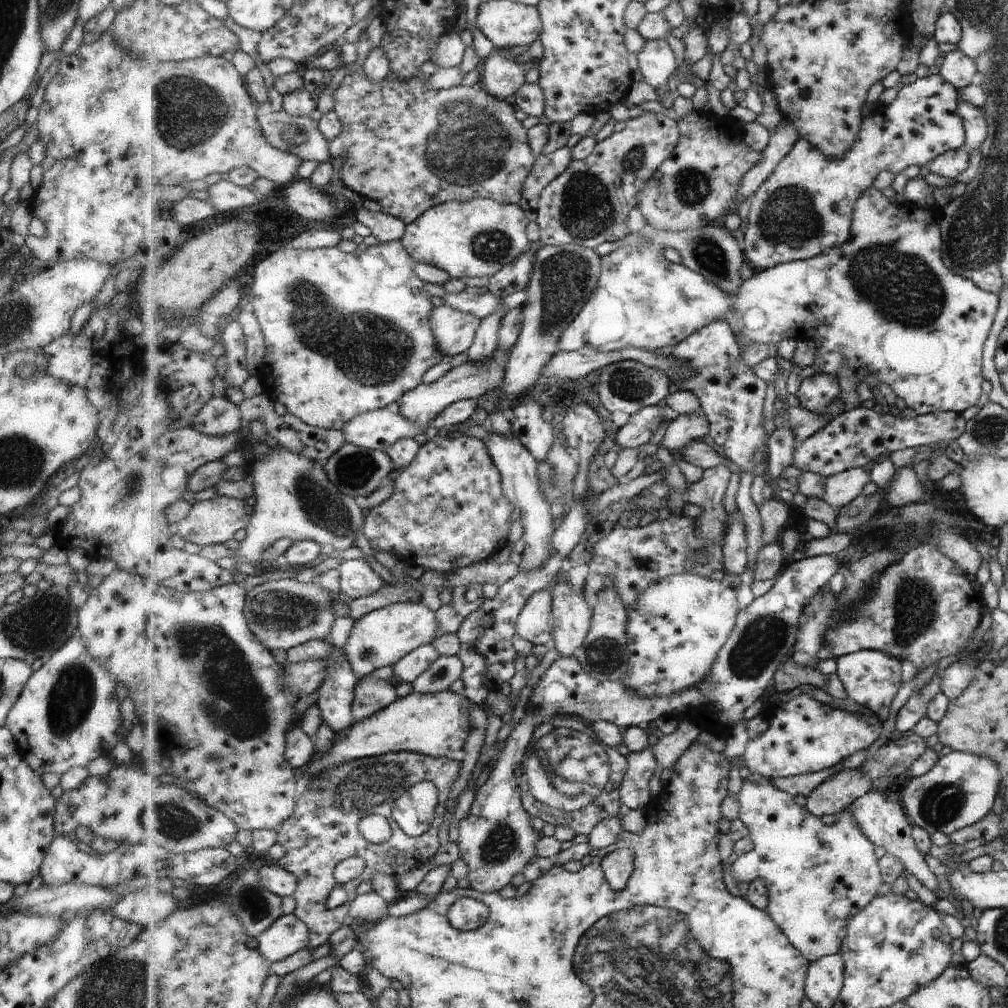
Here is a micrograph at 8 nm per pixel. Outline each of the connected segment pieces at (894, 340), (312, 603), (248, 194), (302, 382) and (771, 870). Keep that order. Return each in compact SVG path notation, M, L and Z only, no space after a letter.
M871 188L857 202L853 214L852 237L849 238L848 242L845 242L842 246L828 248L826 253L811 259L783 263L770 270L754 272L749 280L741 284L741 290L733 295L725 294L719 286L715 286L715 283L709 282L704 276L690 270L686 265L670 263L662 252L657 252L653 248L645 248L645 250L639 250L639 252L633 250L633 248L623 248L623 250L617 250L601 258L602 272L597 290L593 292L593 296L589 298L583 310L565 330L559 346L561 346L561 351L566 352L577 351L588 345L597 348L597 350L603 350L603 352L614 352L625 348L661 350L665 346L675 347L679 345L683 340L687 340L691 334L709 326L715 320L727 320L729 326L733 328L740 346L747 346L747 344L753 344L753 342L769 345L778 343L783 339L810 340L817 345L817 354L815 354L815 360L812 364L817 375L828 373L838 378L837 372L843 366L855 372L858 368L866 365L869 374L874 373L879 381L891 386L897 397L903 399L906 405L913 408L919 415L929 415L940 411L953 411L961 414L965 409L975 405L979 394L981 394L981 390L979 390L981 380L983 380L981 378L981 346L983 346L985 336L989 334L991 320L993 320L999 298L997 294L983 292L971 280L959 275L959 271L963 270L957 270L957 262L951 260L953 256L949 256L951 242L947 242L947 248L945 248L945 238L941 238L940 222L941 216L938 208L921 208L921 206L911 205L909 202L907 204L894 204L887 200L887 196L881 190Z
M293 579L269 581L260 586L253 587L248 592L248 605L246 606L246 616L249 622L249 628L261 642L265 644L265 648L269 650L285 650L289 651L301 644L313 641L314 639L325 640L331 642L331 626L338 617L333 610L338 601L338 594L323 588L317 582L308 584L299 583Z
M222 178L216 184L208 188L209 201L219 212L237 212L251 208L258 203L259 196L254 191L239 187L229 179Z
M399 240L378 243L365 247L364 250L357 249L352 253L343 252L337 246L314 250L281 248L263 260L255 272L255 282L251 288L252 295L248 307L256 314L265 338L265 358L263 358L260 378L265 384L266 394L274 401L281 402L288 414L306 424L324 430L344 431L345 424L353 421L357 416L386 407L393 408L404 393L418 388L425 374L433 369L433 366L440 364L445 357L437 348L437 342L429 324L433 304L429 300L430 294L427 288L423 288L423 280L413 272L415 262Z
M752 773L749 780L742 783L738 796L738 818L749 828L755 849L740 856L737 863L731 866L731 875L735 882L765 880L769 892L766 911L809 962L841 953L848 934L849 920L861 914L877 898L879 888L883 886L879 858L875 856L876 846L863 834L849 809L837 816L838 821L834 825L827 826L806 807L799 806L791 794L773 786L769 779Z

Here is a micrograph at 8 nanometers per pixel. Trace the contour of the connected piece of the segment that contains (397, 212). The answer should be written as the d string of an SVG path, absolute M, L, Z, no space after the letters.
M361 69L349 73L341 82L333 92L333 102L343 128L329 148L333 158L339 155L343 160L340 170L343 186L364 199L378 202L383 213L402 220L406 226L445 202L468 202L478 197L501 204L521 202L525 180L537 156L529 145L527 129L515 118L515 105L493 98L481 84L435 90L429 84L427 69L411 80L399 80L389 72L381 82L371 82Z

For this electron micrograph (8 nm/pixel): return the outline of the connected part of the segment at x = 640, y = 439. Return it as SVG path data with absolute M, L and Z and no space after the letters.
M664 404L647 406L630 417L628 422L618 430L614 450L618 448L638 448L652 441L655 430L667 418Z

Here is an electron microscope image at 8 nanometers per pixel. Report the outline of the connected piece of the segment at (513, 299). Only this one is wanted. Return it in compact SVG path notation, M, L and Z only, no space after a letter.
M527 289L504 298L497 297L491 292L469 294L469 292L464 291L459 294L446 293L444 297L444 303L454 310L471 314L481 321L491 314L497 314L497 312L509 313L511 310L517 310L517 308L525 308L528 302L529 292Z

